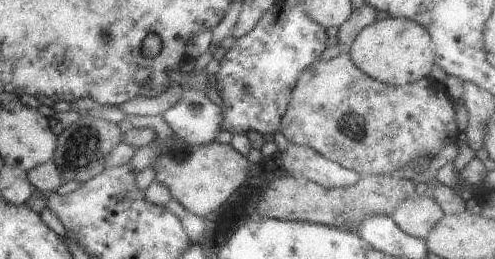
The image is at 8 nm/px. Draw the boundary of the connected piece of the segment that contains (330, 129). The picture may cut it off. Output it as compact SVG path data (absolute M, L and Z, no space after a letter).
M344 51L331 59L316 59L299 73L295 85L288 96L286 109L280 118L279 131L286 137L288 142L305 145L306 147L313 149L322 157L341 165L344 169L356 173L359 178L376 177L376 175L384 175L384 177L388 177L388 175L392 175L394 171L401 169L404 165L410 163L410 161L418 159L418 157L426 157L427 155L429 158L432 158L439 149L444 150L447 145L457 143L457 139L462 137L462 135L458 128L456 128L456 123L454 122L452 102L452 98L450 98L445 91L445 86L428 77L420 78L415 82L401 86L393 86L376 81L375 79L364 75L364 73L352 63L347 51Z

